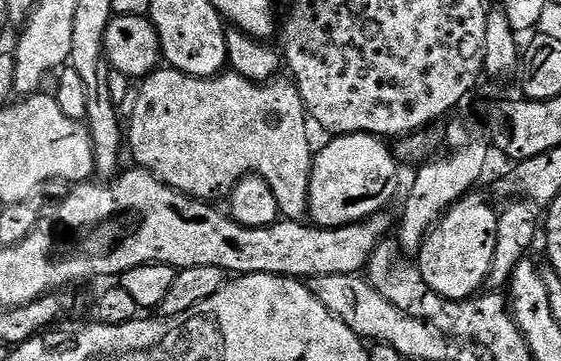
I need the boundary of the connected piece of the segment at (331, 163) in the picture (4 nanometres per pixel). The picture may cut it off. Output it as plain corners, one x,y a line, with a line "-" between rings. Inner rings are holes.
344,134
329,139
323,150
319,149
314,156
312,180
310,181
309,221
315,226
347,226
353,222
362,222
373,214
385,211
386,205
394,198
398,190
399,159
395,151
390,150
385,141
377,134

